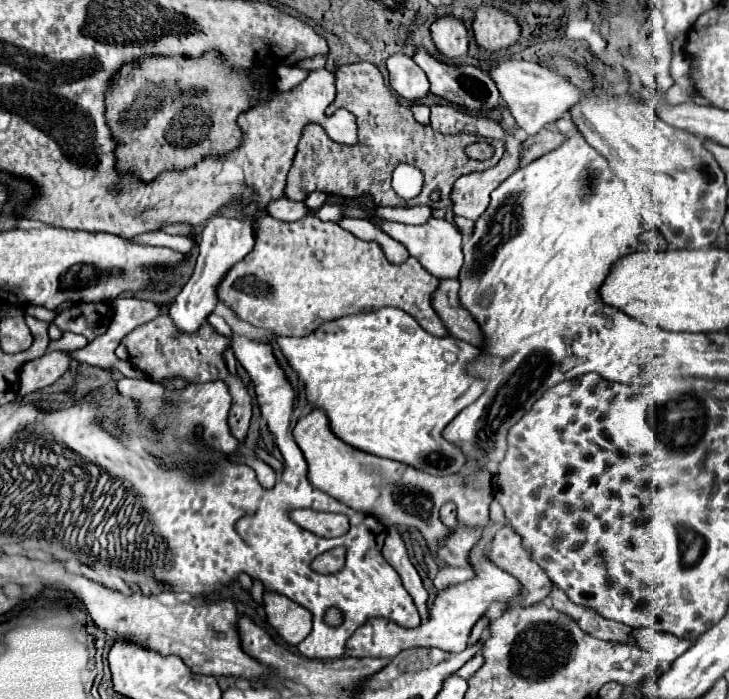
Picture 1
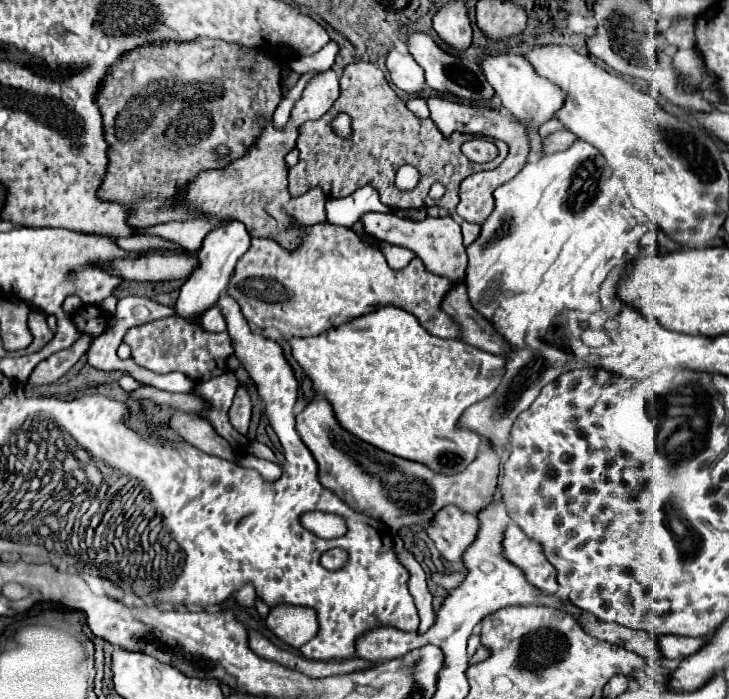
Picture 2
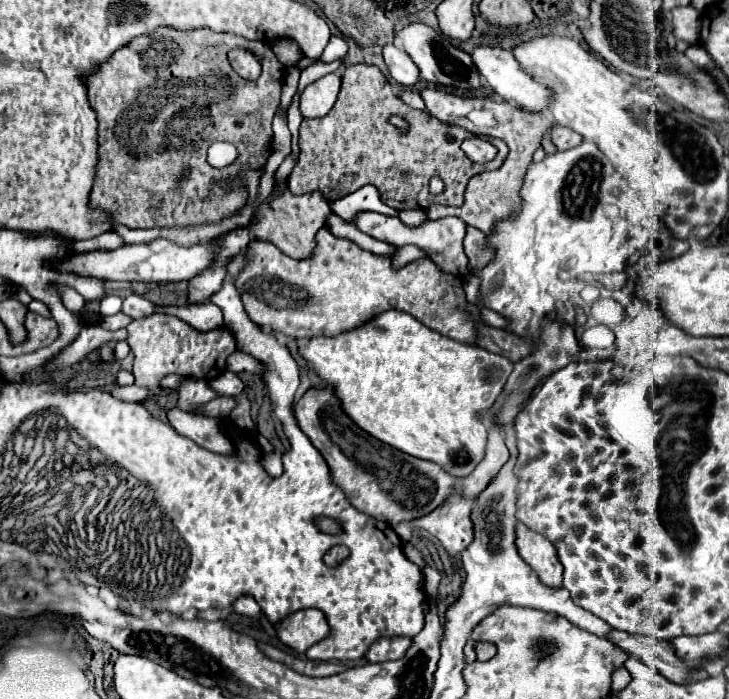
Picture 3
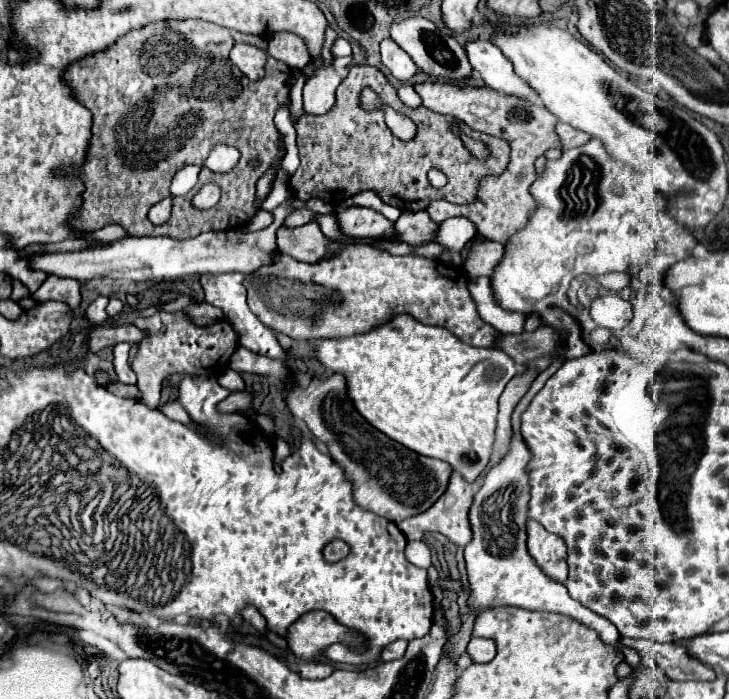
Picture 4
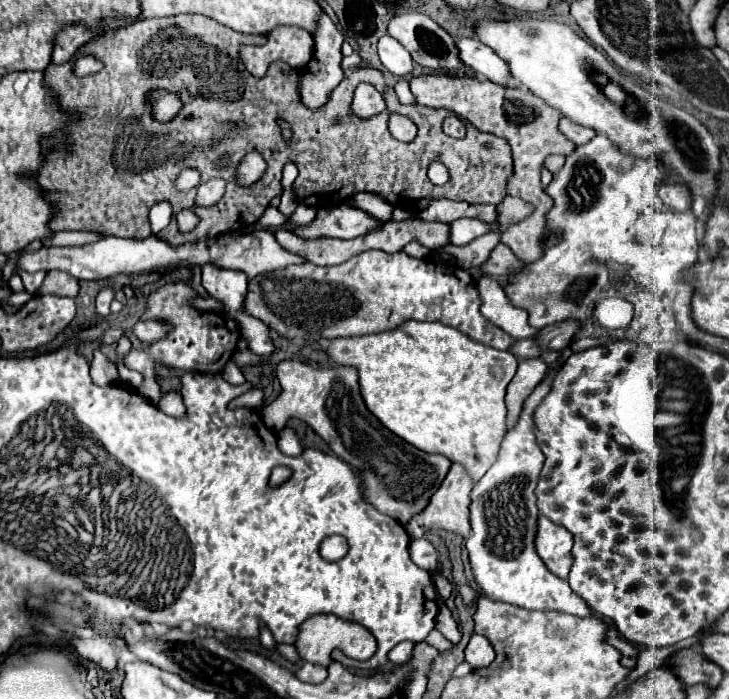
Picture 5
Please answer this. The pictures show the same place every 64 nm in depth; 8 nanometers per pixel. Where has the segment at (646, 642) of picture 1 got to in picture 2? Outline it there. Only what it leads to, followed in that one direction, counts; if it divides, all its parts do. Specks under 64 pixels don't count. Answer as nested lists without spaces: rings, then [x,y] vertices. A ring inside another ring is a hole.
[[[658,636],[660,650],[662,650],[664,658],[668,658],[668,660],[684,660],[684,656],[692,656],[692,652],[704,648],[704,640],[708,640],[708,636],[704,636],[704,638],[688,638],[688,636]]]

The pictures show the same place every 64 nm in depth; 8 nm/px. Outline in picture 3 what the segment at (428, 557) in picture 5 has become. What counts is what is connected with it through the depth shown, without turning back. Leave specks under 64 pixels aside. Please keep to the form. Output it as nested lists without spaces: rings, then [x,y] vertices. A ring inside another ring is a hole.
[[[407,543],[403,548],[405,556],[420,568],[424,568],[426,562],[421,552],[415,549],[410,543]]]

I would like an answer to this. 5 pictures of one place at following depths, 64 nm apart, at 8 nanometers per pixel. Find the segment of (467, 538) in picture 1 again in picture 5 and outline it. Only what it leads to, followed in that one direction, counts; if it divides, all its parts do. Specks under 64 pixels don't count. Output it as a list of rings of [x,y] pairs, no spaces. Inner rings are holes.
[[[452,462],[444,482],[440,484],[440,488],[432,494],[432,500],[428,502],[428,506],[416,514],[408,524],[406,524],[406,530],[412,538],[422,538],[422,534],[426,530],[432,530],[432,528],[438,528],[438,530],[448,530],[448,532],[456,532],[460,534],[462,538],[468,538],[470,534],[470,512],[468,512],[468,506],[470,506],[470,490],[472,490],[474,482],[472,478],[468,476],[466,468],[462,464],[456,464]]]

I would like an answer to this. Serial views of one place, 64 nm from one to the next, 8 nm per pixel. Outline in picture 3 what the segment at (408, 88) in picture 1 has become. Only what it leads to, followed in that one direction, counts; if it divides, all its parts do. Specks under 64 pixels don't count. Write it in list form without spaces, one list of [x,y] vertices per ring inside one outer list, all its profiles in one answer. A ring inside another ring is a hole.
[[[386,44],[382,54],[384,54],[384,62],[396,82],[410,88],[420,80],[420,72],[418,72],[416,64],[412,62],[412,58],[404,50],[396,48],[394,44]]]

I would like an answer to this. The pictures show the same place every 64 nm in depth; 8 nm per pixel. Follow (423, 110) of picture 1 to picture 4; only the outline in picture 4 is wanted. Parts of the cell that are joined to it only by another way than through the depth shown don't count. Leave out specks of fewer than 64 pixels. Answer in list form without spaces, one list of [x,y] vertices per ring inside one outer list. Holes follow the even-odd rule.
[[[402,84],[402,86],[398,88],[398,96],[400,96],[400,100],[402,100],[406,106],[412,106],[412,108],[418,108],[418,106],[422,104],[420,96],[416,96],[416,92],[414,92],[414,88],[412,88],[410,84]]]

